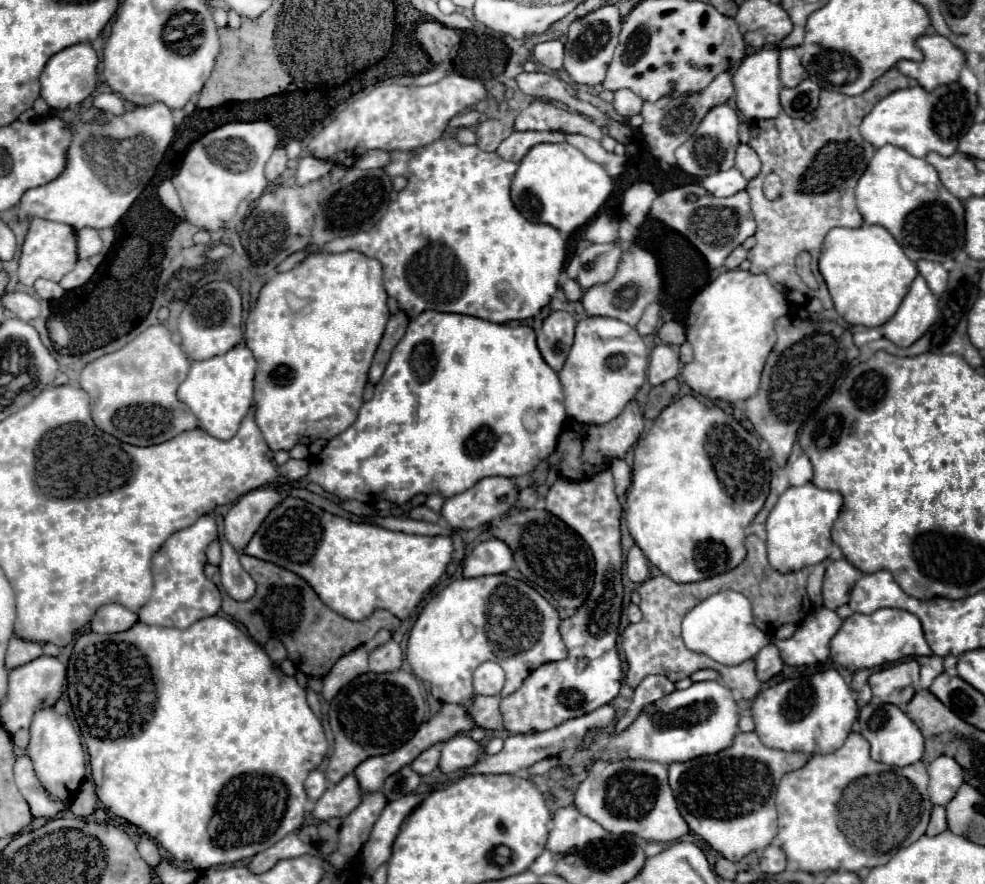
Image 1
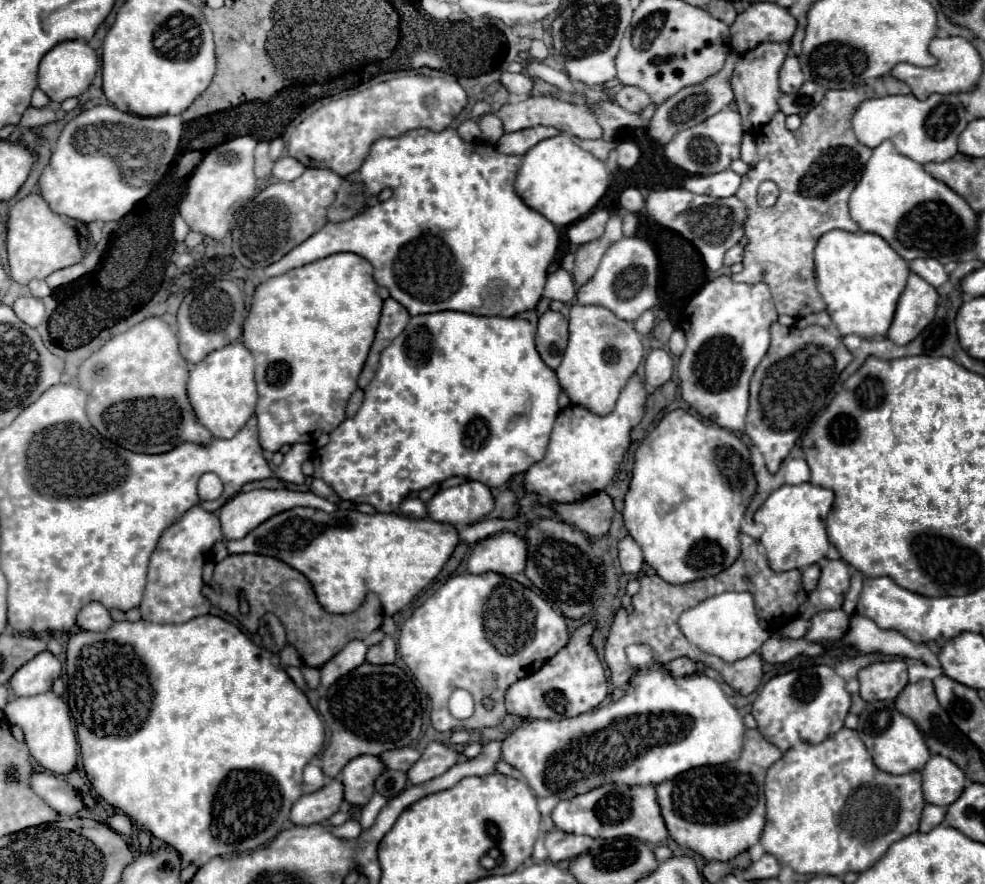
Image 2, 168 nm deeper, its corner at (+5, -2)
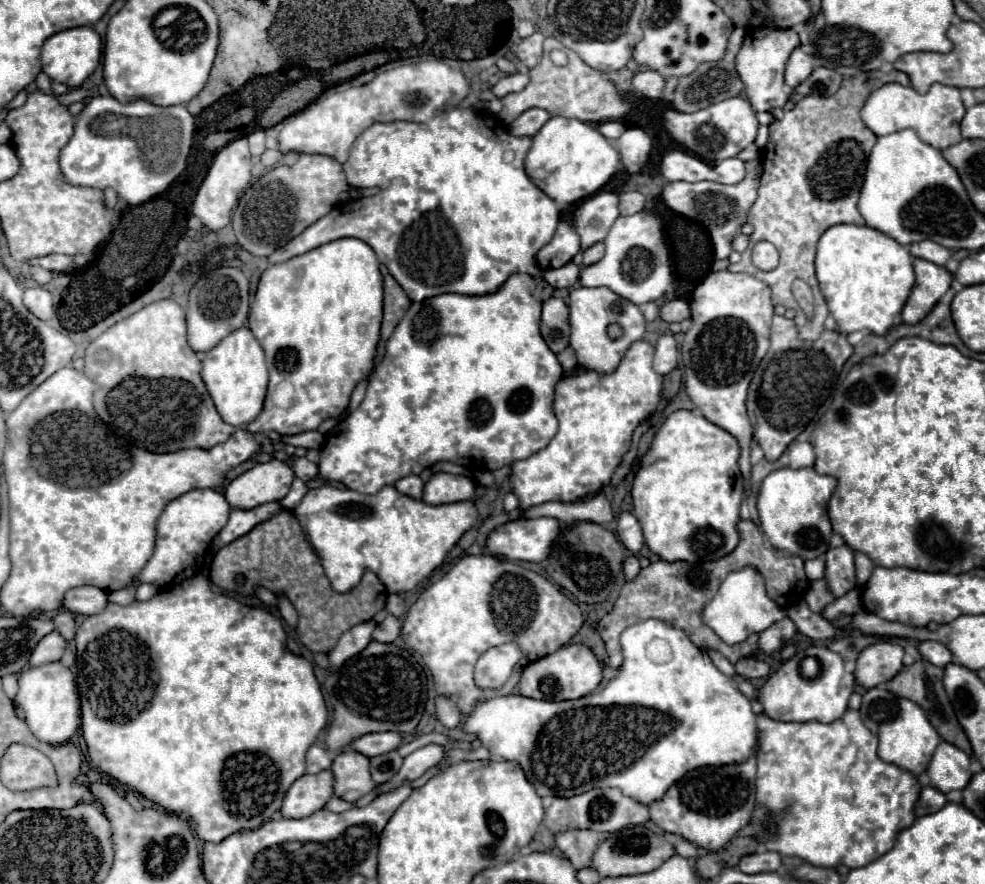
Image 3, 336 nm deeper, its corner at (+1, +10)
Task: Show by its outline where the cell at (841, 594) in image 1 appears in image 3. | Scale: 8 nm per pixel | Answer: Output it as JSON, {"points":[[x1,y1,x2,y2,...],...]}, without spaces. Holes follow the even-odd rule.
{"points":[[839,546,839,548,827,550,825,580,835,598,839,598,855,588,857,582,855,582,853,550,849,546]]}

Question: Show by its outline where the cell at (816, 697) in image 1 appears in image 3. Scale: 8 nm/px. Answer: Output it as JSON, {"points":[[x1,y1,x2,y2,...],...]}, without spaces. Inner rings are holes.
{"points":[[829,644,826,647,813,646,813,658,819,662,819,674,813,678,803,676,801,660,803,654,797,654,785,660,777,672,773,672,763,688,759,690,759,702,763,704,763,712,781,722,833,722,847,710,847,700,855,687,854,660,845,660,843,656,831,652]]}

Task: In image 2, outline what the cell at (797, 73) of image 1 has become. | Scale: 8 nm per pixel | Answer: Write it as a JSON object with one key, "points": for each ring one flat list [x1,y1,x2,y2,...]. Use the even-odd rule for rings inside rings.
{"points":[[787,56,787,60,783,62,783,68,779,72,779,86,783,94,795,94,801,86,803,86,803,70,801,64,797,60,797,56]]}

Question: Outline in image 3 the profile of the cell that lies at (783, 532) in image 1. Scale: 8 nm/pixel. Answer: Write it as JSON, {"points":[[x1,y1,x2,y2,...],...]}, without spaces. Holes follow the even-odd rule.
{"points":[[781,468,771,472,759,490,757,496,757,510,761,518,761,528,767,534,769,542,779,548,787,550,793,556,803,560,819,558,827,552,829,540,833,536,831,522,827,516,827,502,837,486,833,476,817,474,813,468]]}

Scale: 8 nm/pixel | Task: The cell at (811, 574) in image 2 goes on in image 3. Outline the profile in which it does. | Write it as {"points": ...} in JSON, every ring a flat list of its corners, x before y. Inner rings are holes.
{"points":[[815,558,815,560,807,560,805,562,805,572,809,580,821,580,823,572,825,572,825,560,823,558]]}

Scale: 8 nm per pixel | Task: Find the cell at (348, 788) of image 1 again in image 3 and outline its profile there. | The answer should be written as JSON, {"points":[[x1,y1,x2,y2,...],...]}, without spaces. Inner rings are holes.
{"points":[[323,770,319,774,305,774,293,782,289,788,281,814,285,818,307,818,313,812,325,808,325,804,333,796,335,776,331,770]]}

